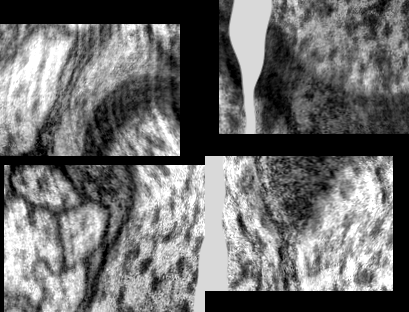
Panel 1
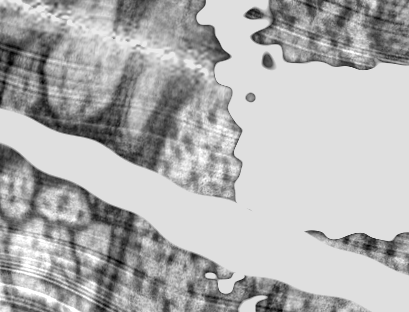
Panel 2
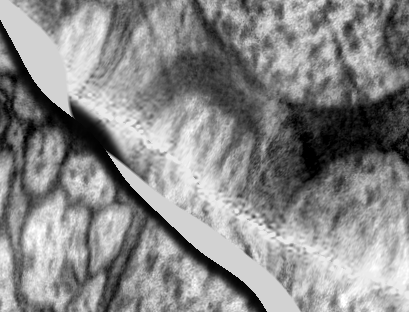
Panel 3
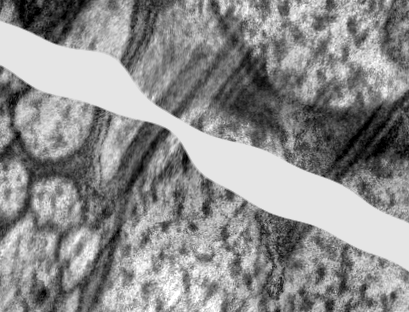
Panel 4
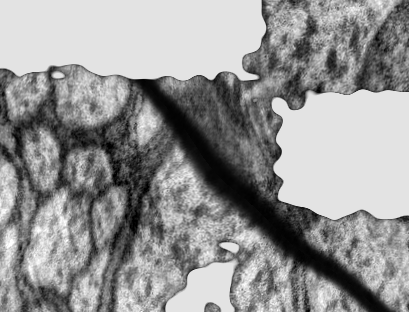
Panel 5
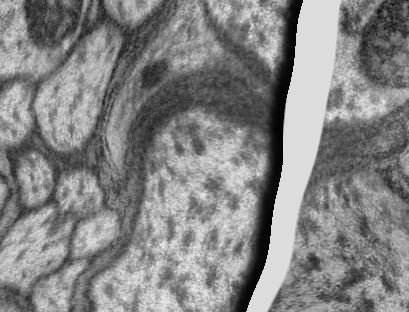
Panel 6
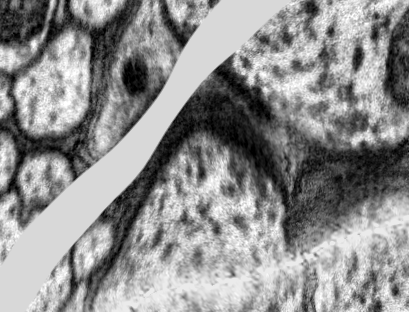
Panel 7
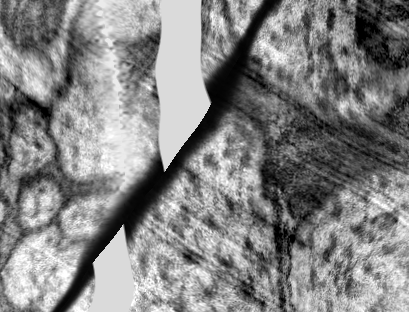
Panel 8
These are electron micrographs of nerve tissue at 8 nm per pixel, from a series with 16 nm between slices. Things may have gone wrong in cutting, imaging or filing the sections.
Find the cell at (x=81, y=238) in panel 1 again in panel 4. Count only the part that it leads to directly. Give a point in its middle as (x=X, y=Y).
(x=79, y=256)

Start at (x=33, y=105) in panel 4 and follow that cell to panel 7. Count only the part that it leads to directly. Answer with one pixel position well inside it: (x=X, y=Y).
(x=53, y=94)

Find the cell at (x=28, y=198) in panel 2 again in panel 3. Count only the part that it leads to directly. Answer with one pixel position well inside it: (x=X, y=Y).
(x=47, y=145)

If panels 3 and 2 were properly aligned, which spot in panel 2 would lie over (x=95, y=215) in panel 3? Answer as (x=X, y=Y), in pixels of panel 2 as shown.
(x=77, y=233)

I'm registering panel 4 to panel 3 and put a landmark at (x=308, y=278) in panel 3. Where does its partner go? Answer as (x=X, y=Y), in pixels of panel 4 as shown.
(x=299, y=279)

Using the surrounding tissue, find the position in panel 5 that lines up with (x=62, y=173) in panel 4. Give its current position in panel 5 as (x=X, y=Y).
(x=94, y=140)

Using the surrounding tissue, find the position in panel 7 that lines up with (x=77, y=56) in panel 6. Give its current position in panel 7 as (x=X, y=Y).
(x=48, y=54)

